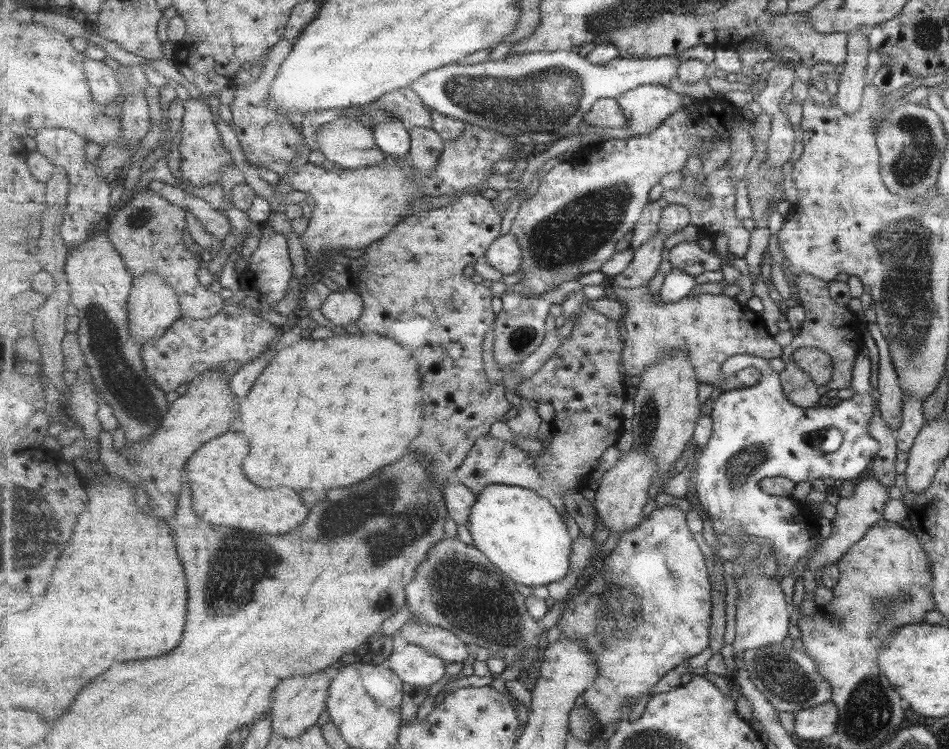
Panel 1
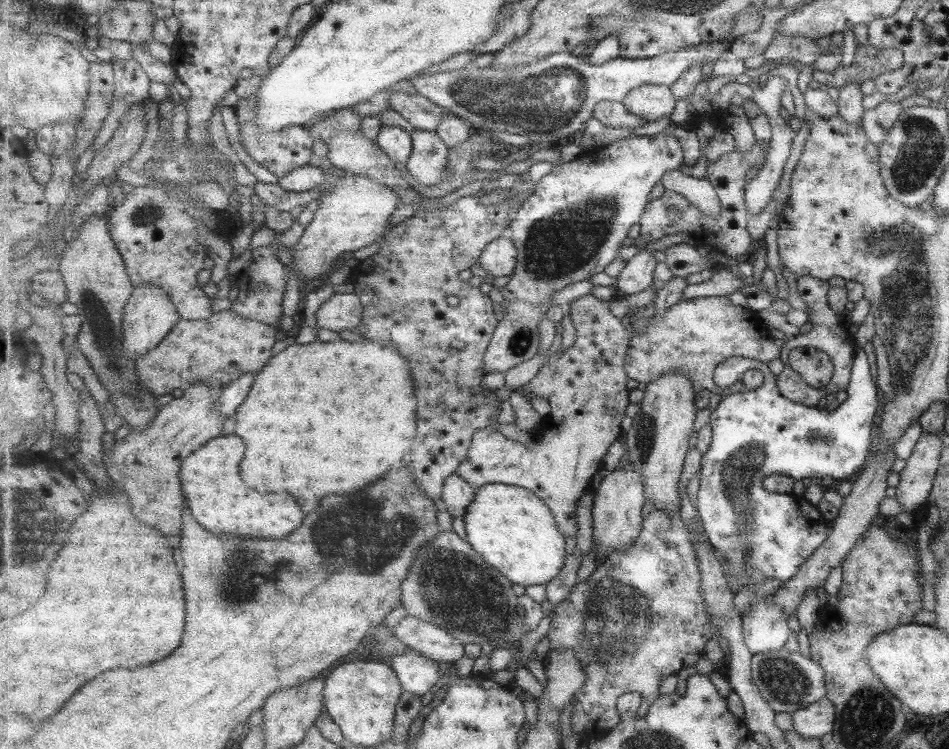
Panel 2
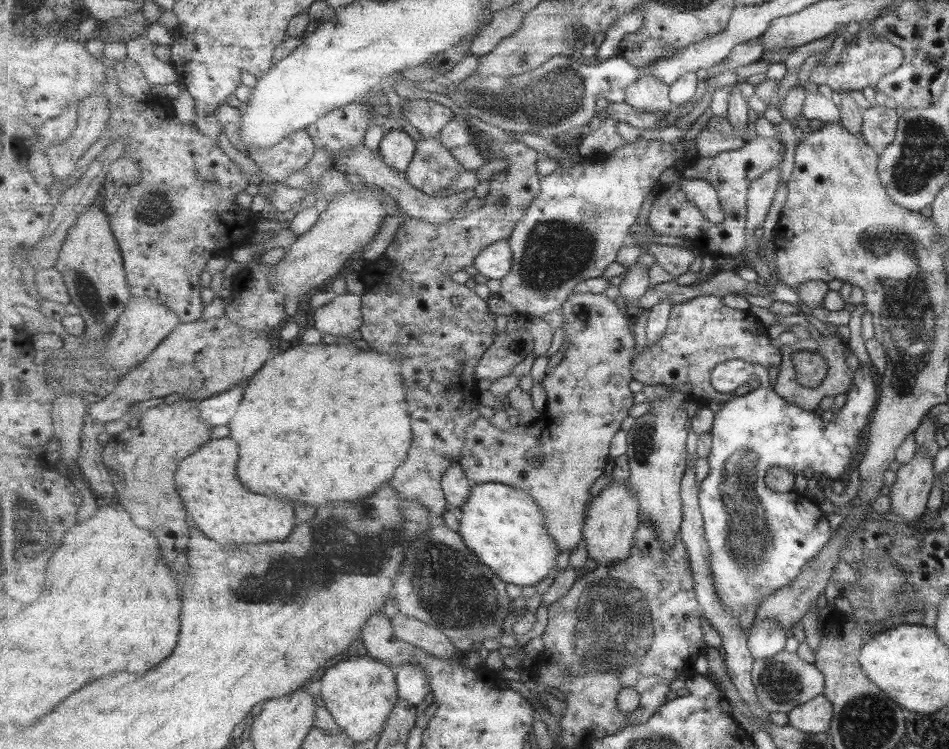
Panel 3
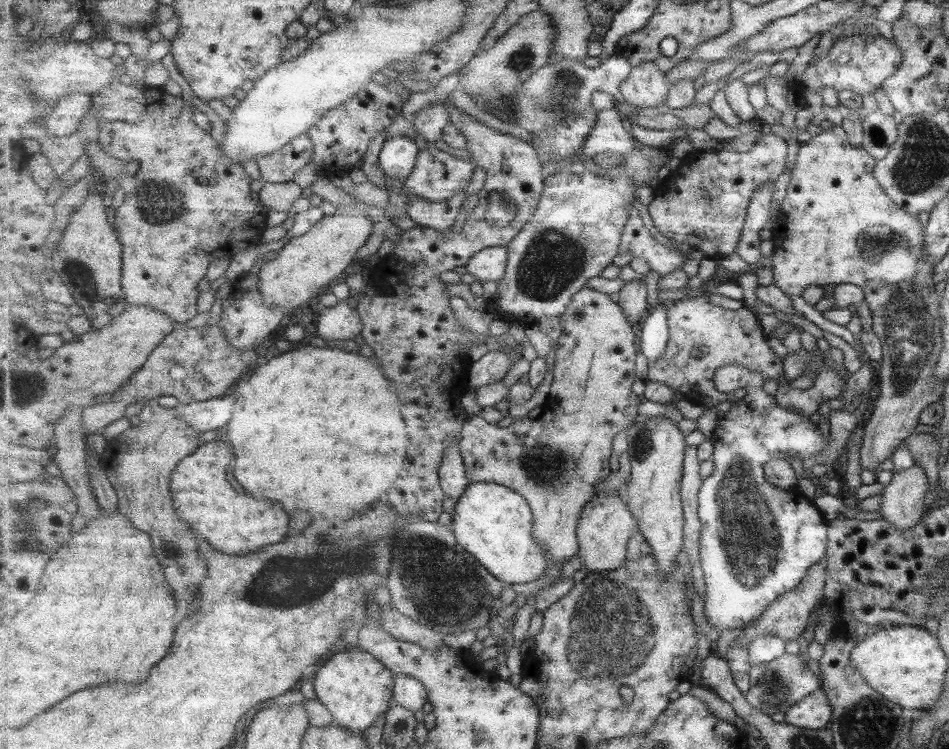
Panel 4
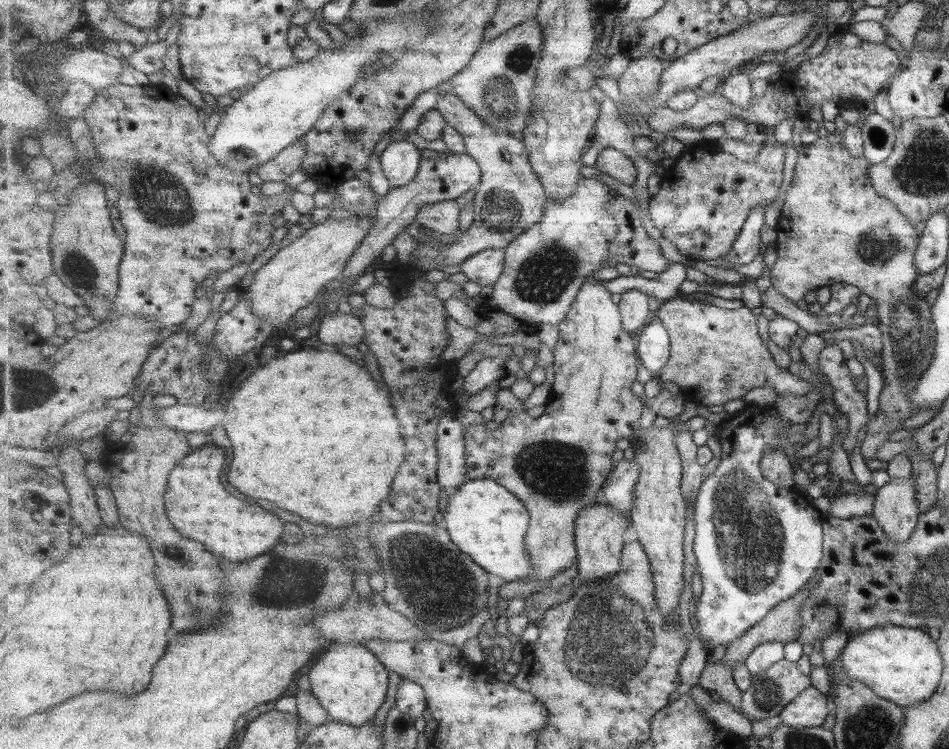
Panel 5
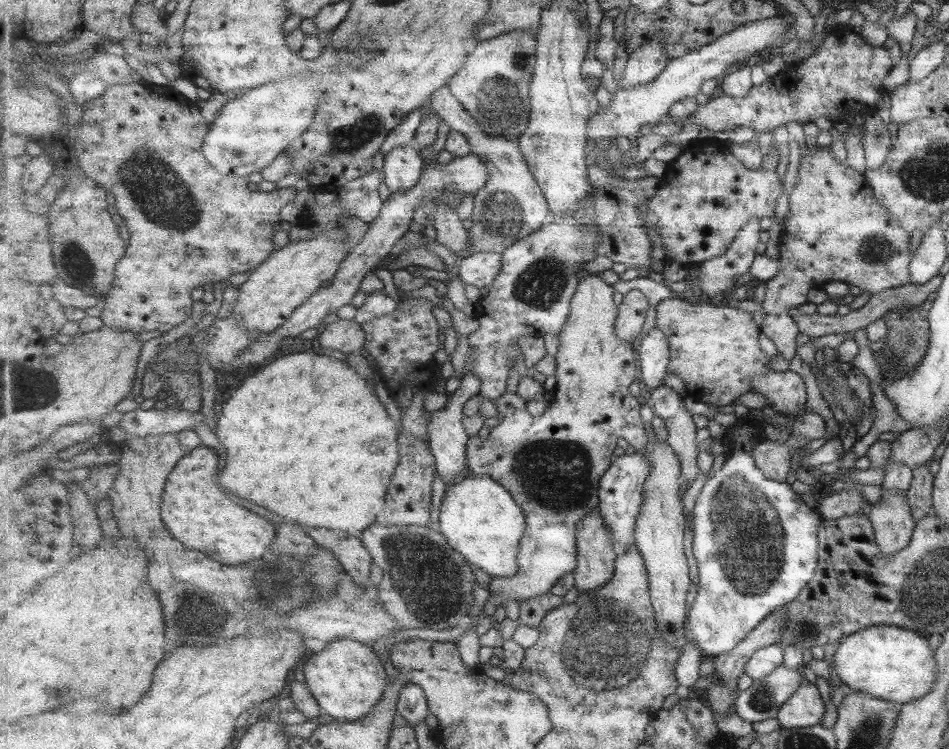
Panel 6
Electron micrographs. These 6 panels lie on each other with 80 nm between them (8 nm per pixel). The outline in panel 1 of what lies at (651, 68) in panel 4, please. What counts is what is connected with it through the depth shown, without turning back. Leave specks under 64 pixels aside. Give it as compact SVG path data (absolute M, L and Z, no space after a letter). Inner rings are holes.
M645 84L625 92L616 100L628 118L628 128L639 136L657 130L679 108L703 102L688 95L675 94L668 87L657 84Z

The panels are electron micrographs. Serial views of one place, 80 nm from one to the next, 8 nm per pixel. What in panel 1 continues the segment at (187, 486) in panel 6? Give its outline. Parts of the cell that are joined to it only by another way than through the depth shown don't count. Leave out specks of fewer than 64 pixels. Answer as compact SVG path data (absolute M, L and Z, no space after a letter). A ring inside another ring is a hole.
M227 432L202 446L189 459L185 472L189 480L185 483L189 482L195 492L195 508L199 508L203 520L211 520L213 524L227 524L265 534L287 534L309 516L309 508L293 488L283 486L279 490L263 490L255 486L243 472L243 460L249 452L251 442L247 436L241 432Z

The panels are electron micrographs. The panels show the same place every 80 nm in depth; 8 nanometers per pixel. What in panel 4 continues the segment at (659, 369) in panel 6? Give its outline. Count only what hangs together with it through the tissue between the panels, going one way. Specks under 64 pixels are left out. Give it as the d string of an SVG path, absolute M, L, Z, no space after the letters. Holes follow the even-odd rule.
M657 305L642 322L640 348L648 362L656 361L663 356L670 333L670 310L663 305Z

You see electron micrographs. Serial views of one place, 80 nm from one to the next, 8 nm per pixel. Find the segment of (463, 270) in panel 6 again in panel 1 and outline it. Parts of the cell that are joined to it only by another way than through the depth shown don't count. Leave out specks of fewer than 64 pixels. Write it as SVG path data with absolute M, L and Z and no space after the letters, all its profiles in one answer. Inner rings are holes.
M509 232L490 246L485 256L488 264L501 274L515 274L522 268L524 254L518 236Z

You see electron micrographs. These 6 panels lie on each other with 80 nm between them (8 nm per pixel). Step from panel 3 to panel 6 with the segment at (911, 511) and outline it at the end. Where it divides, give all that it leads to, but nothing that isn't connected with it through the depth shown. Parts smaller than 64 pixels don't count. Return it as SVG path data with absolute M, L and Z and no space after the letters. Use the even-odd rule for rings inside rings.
M881 488L880 495L881 502L871 504L866 518L871 522L878 549L891 556L910 544L914 531L914 518L911 517L905 492L898 493Z

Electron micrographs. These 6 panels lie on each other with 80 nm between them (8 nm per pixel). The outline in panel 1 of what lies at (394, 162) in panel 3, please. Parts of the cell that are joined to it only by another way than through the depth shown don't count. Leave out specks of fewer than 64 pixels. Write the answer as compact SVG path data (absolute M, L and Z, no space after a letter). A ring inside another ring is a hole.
M390 120L379 121L373 131L376 143L383 152L393 157L405 158L412 145L412 136L408 129L403 121Z

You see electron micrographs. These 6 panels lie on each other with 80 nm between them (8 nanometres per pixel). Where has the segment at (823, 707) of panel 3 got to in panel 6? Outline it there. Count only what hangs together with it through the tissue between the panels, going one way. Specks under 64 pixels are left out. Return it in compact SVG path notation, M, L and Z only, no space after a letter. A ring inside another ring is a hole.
M804 679L801 688L781 707L778 722L783 728L819 725L823 716L823 702L817 688Z

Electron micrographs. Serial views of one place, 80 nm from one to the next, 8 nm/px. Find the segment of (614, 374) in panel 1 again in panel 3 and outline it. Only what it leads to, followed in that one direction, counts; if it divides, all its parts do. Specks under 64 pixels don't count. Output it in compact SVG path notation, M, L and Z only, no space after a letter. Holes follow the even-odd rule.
M588 292L587 294L571 294L566 300L566 304L563 306L563 329L565 330L565 338L568 339L569 346L563 355L561 362L552 368L552 371L546 371L542 374L542 381L540 384L547 394L547 405L545 411L541 414L541 417L529 425L516 425L516 428L511 430L501 430L497 428L492 422L487 422L485 418L476 420L471 426L468 426L468 439L463 451L463 458L461 465L467 475L467 478L471 480L473 484L485 484L485 483L501 483L511 485L512 487L522 488L525 492L531 493L531 496L535 497L535 500L539 502L539 508L545 510L545 524L547 524L547 530L549 534L557 540L557 548L559 548L559 554L563 551L568 551L570 554L581 544L583 541L583 530L585 529L586 510L588 509L589 502L589 490L591 486L597 482L599 476L603 476L605 472L605 466L609 460L609 448L611 448L611 442L615 438L617 432L623 432L623 420L627 420L629 416L629 410L635 406L635 400L633 400L633 392L629 388L629 384L633 382L634 376L632 373L632 366L634 365L633 359L635 356L635 335L633 334L633 319L626 316L620 301L609 300L605 294L597 293L593 294Z

